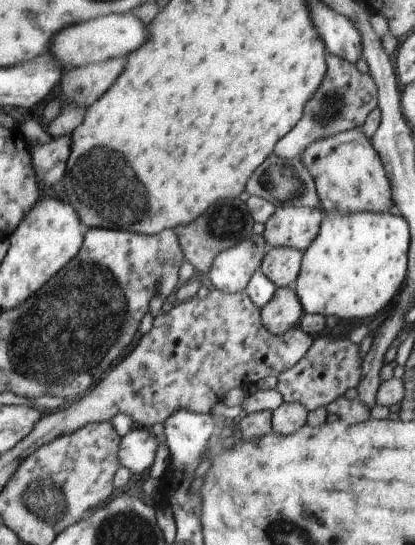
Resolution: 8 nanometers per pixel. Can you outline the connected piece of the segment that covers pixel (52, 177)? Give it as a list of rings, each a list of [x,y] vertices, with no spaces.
[[[72,134],[52,137],[50,142],[38,146],[29,146],[32,165],[37,180],[47,186],[57,184],[66,171],[66,164],[70,155]]]

